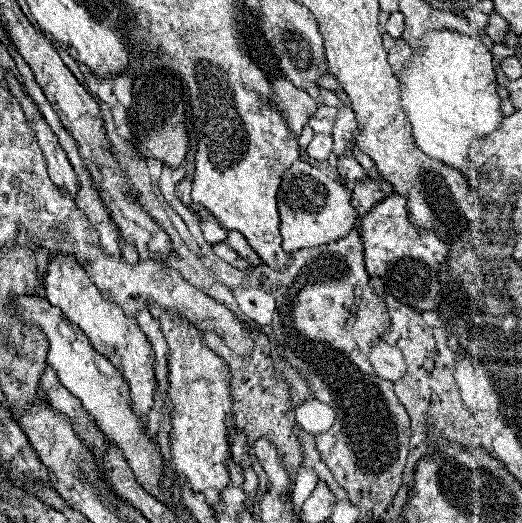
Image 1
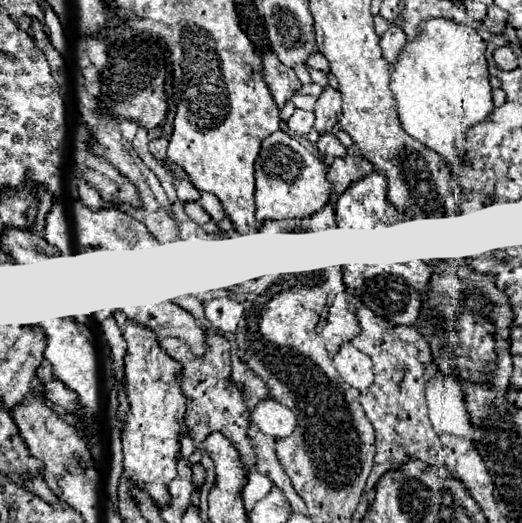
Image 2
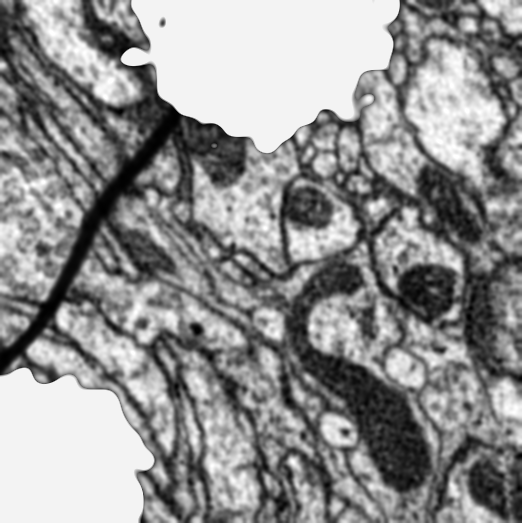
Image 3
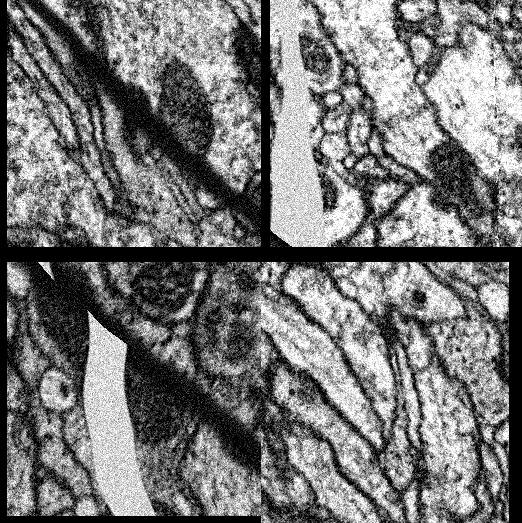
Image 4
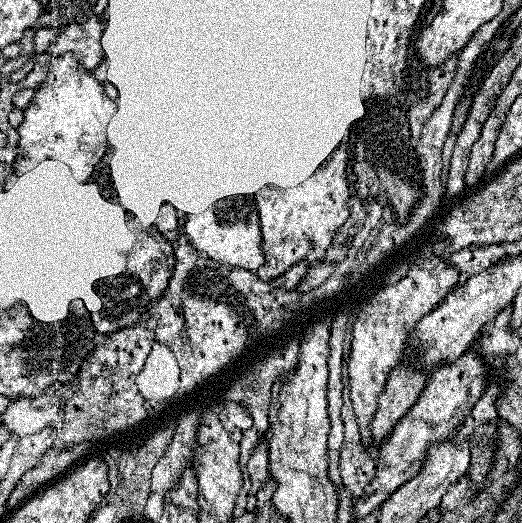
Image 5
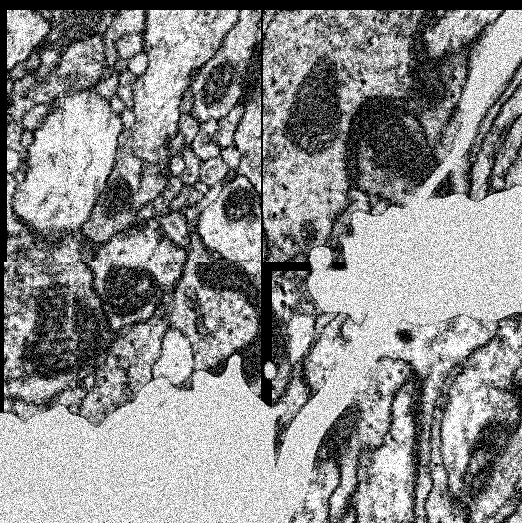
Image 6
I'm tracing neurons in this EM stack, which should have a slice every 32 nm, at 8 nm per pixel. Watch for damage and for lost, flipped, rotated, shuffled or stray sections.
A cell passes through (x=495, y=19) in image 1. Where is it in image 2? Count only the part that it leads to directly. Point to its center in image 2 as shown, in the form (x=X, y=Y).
(x=496, y=21)

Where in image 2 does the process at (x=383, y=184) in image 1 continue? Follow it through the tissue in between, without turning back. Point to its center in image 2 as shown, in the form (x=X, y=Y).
(x=345, y=170)

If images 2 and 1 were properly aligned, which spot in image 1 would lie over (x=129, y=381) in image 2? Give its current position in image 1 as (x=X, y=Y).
(x=173, y=380)

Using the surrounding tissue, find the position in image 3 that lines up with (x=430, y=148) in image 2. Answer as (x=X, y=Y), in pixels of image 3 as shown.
(x=454, y=172)

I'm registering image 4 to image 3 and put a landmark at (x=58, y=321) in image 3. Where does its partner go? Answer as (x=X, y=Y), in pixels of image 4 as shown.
(x=285, y=283)

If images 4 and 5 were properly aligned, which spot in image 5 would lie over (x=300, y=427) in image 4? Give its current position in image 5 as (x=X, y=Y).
(x=456, y=425)

